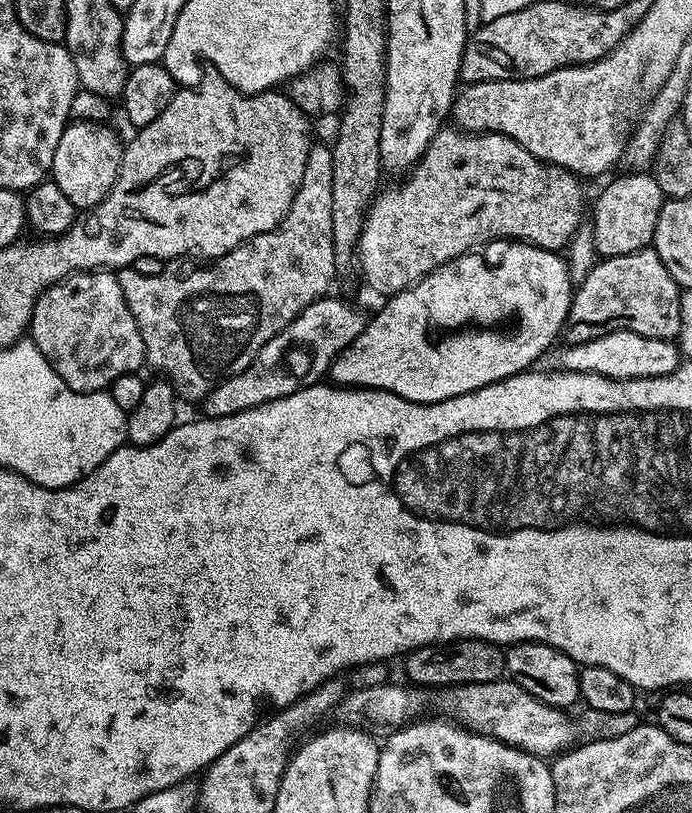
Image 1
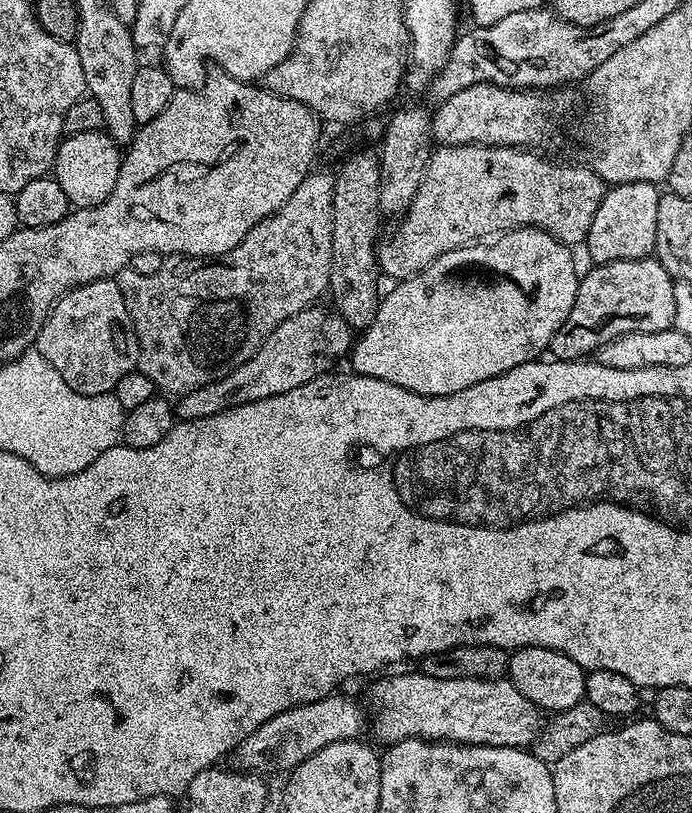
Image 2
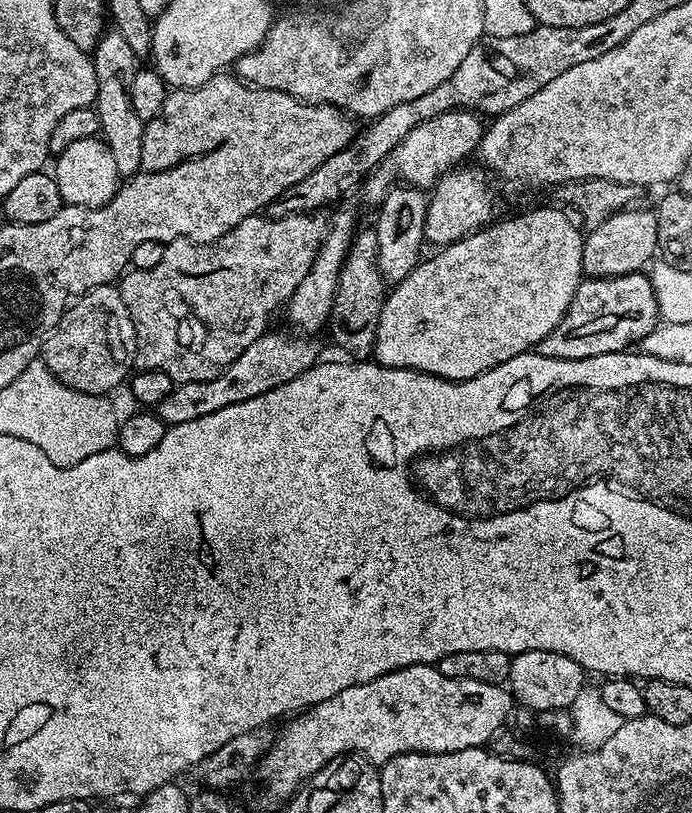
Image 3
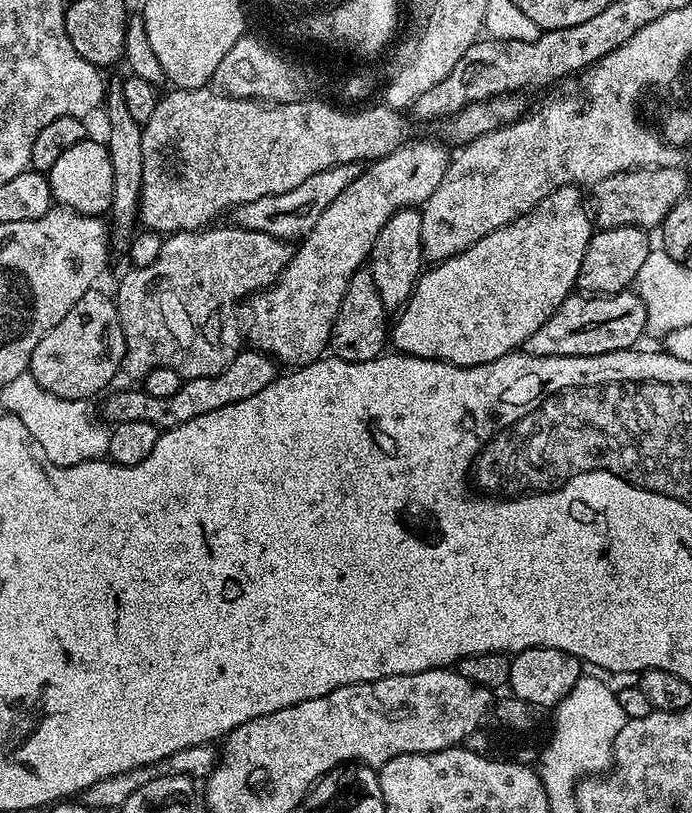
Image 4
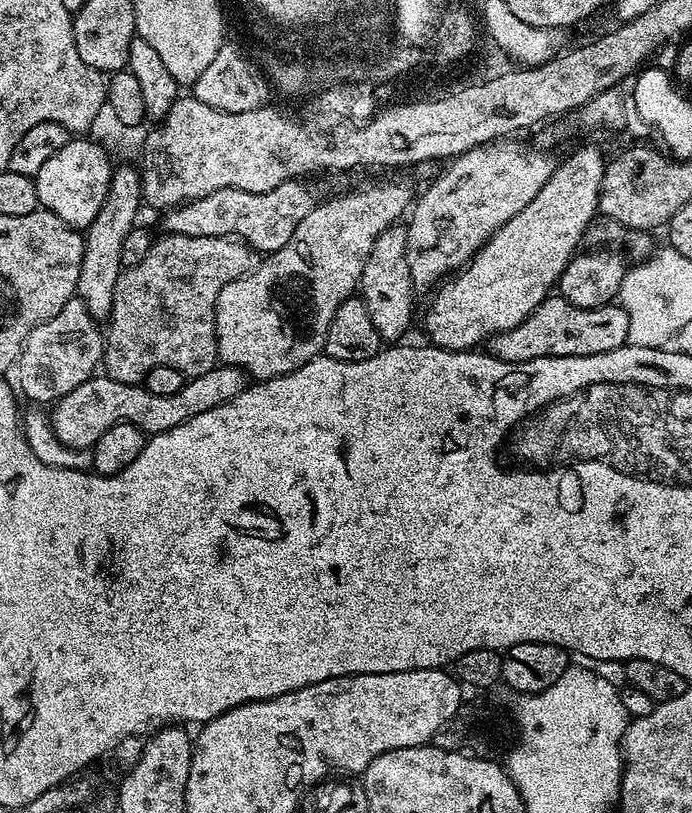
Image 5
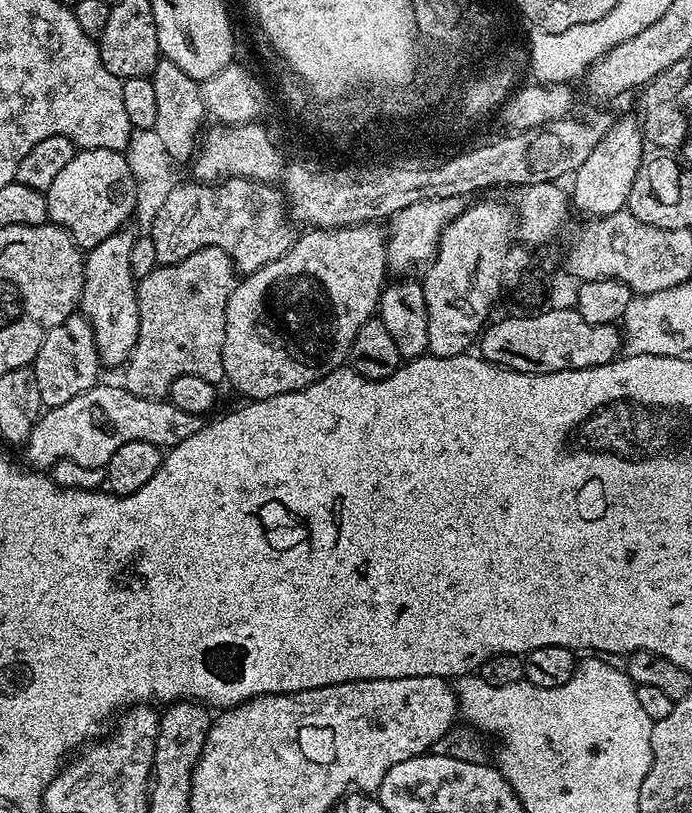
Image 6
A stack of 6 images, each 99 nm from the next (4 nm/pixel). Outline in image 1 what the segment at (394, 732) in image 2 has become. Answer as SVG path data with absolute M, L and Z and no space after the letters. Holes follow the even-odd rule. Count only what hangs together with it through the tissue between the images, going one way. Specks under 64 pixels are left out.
M501 678L485 684L465 684L456 694L456 712L459 721L473 733L491 736L511 748L521 748L532 756L555 758L573 747L578 728L563 708L555 708L534 698L510 678Z

